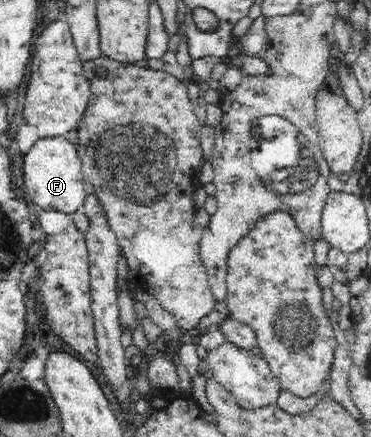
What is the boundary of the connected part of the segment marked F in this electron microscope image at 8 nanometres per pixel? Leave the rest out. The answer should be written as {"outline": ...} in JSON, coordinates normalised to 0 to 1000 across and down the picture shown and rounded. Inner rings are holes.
{"outline":[[[178,311],[102,318],[65,352],[62,382],[70,458],[111,471],[111,481],[151,481],[197,492],[199,483],[229,462],[235,412],[221,387],[221,366],[210,355],[205,332],[194,330]]]}

